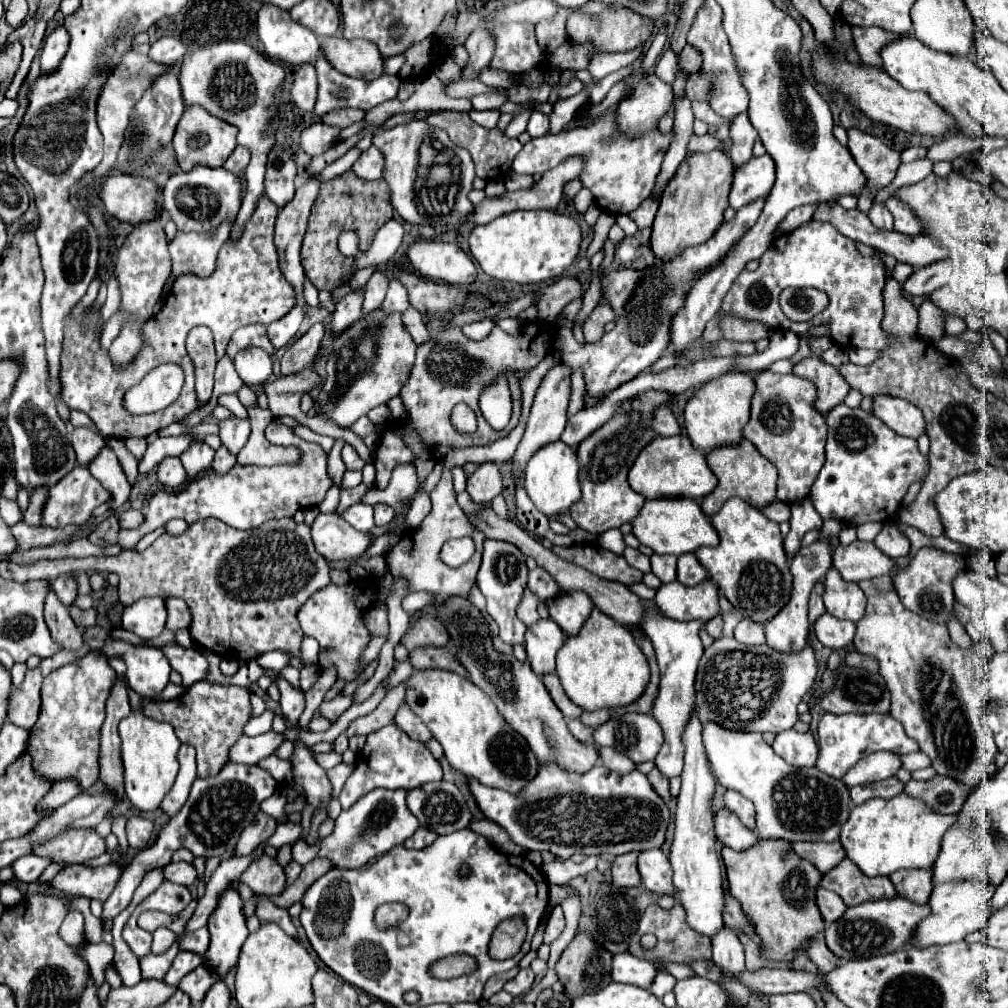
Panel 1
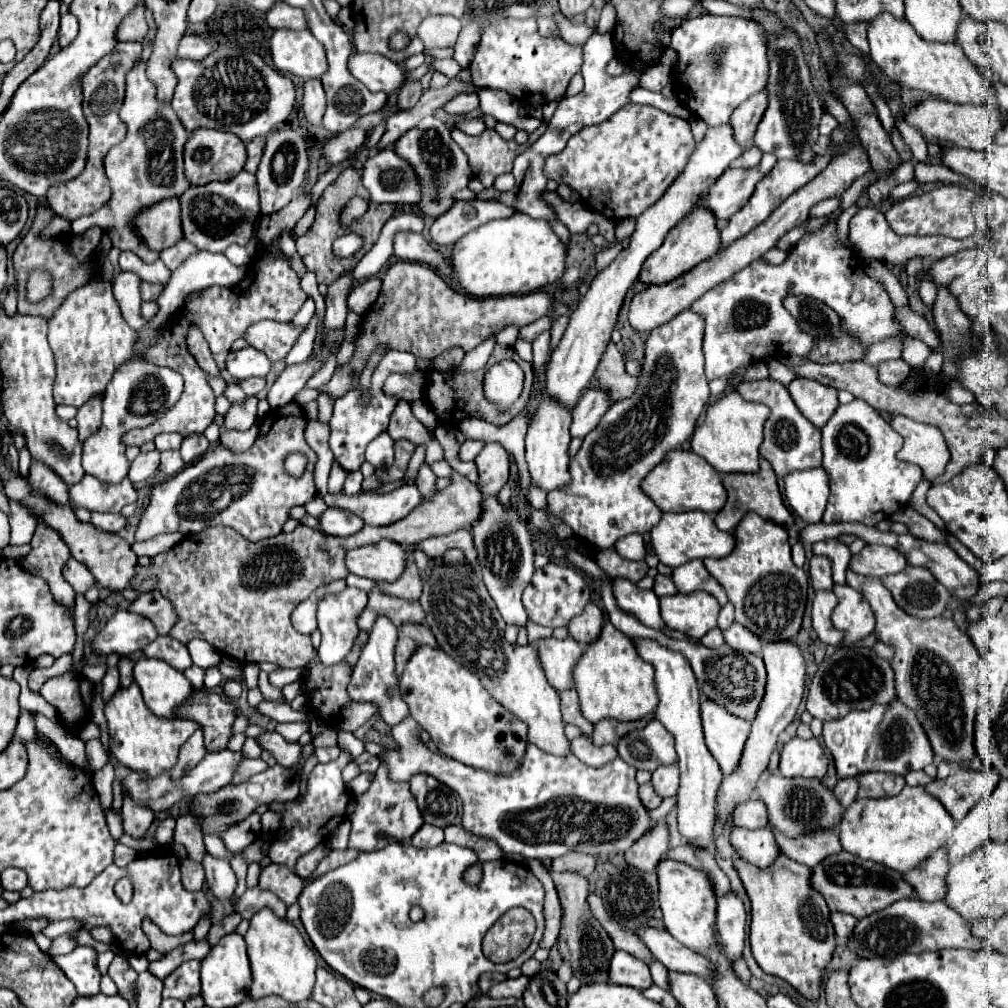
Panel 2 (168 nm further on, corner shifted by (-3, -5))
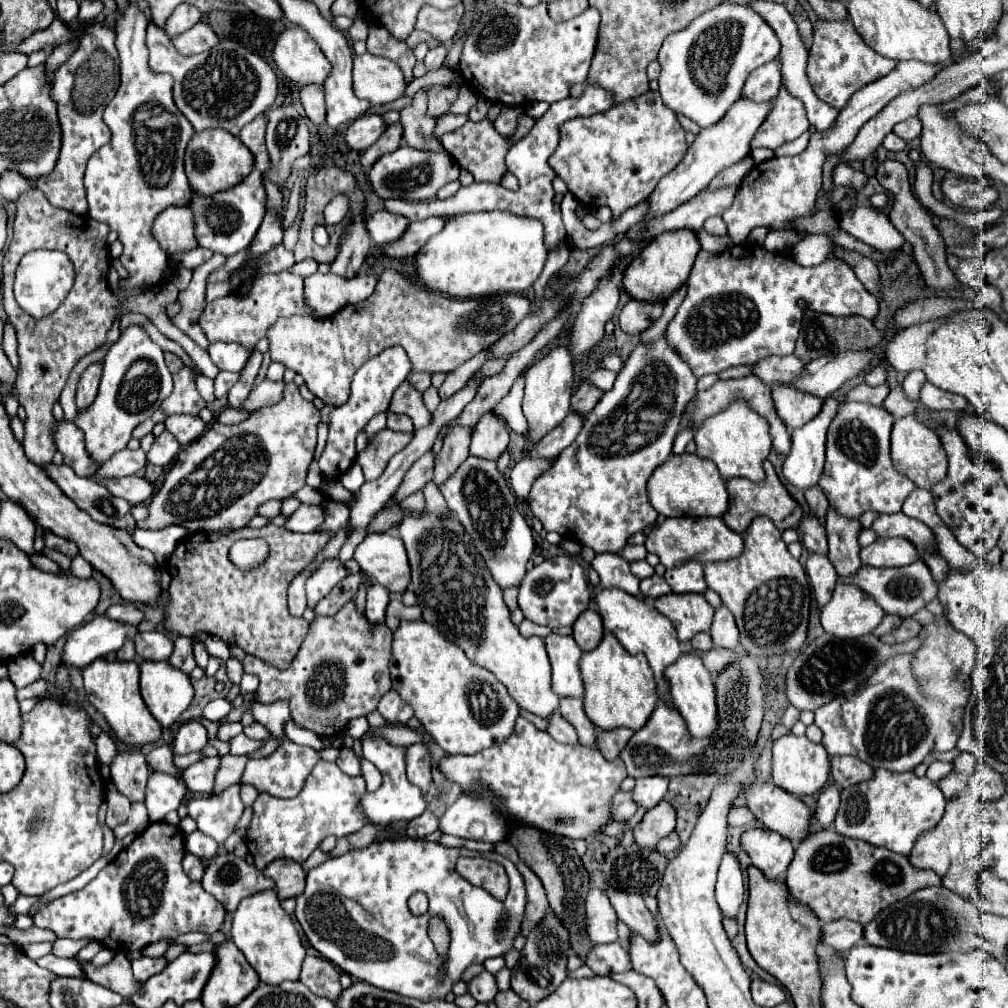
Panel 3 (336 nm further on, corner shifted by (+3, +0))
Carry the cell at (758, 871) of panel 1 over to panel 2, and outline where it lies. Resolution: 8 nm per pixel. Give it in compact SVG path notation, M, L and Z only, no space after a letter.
M784 854L768 868L758 868L742 858L734 862L734 868L750 898L750 946L758 966L768 974L784 978L800 994L814 1000L836 948L836 934L826 900L810 884L812 868L802 866Z

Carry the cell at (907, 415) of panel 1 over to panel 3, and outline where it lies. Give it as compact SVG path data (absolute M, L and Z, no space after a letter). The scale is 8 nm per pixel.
M914 415L896 419L892 429L892 461L900 473L910 477L920 489L932 489L938 481L942 481L948 473L948 461L946 451L938 439L938 435L922 425Z

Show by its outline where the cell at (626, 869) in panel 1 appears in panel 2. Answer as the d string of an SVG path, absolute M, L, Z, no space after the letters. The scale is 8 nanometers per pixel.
M664 824L654 826L646 838L640 838L624 856L628 866L642 870L642 872L652 872L658 864L658 860L668 852L668 828Z

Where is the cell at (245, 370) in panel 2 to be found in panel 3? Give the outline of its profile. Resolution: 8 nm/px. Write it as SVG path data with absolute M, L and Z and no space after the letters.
M216 341L210 343L208 347L210 359L216 363L218 369L222 371L240 371L244 369L244 361L248 361L248 349L244 349L242 345L236 343L224 343L224 341Z

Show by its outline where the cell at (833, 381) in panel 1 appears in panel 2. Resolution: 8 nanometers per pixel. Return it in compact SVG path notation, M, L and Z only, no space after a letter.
M796 378L788 384L788 390L796 402L796 406L802 410L802 414L818 428L822 428L836 408L838 402L838 390L832 386L824 386L810 378Z

